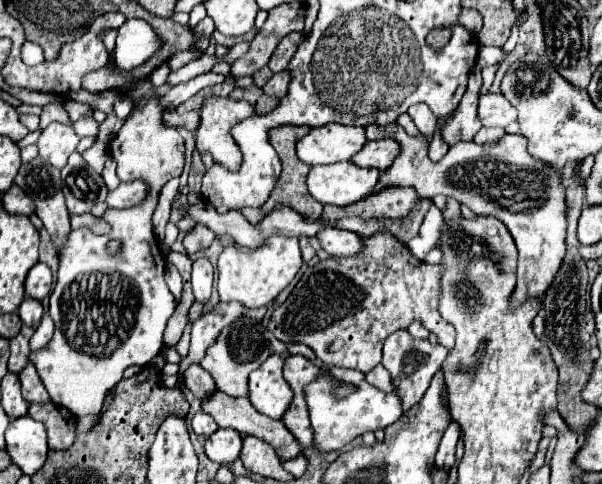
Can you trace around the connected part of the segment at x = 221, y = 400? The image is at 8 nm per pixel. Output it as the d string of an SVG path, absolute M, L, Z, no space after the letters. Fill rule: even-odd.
M216 388L216 392L208 394L208 396L202 400L202 410L208 412L208 414L216 420L216 424L218 424L220 428L234 428L234 430L238 430L240 434L248 434L248 436L256 436L256 438L264 440L266 444L270 444L270 446L276 450L276 454L278 454L278 458L280 458L282 462L284 462L284 460L298 458L298 456L302 454L302 446L300 446L298 440L288 432L288 428L286 428L280 420L272 420L272 418L268 418L268 416L256 412L256 410L252 408L252 404L250 404L248 398L232 398L232 396L226 396L224 392L220 392L220 390Z

